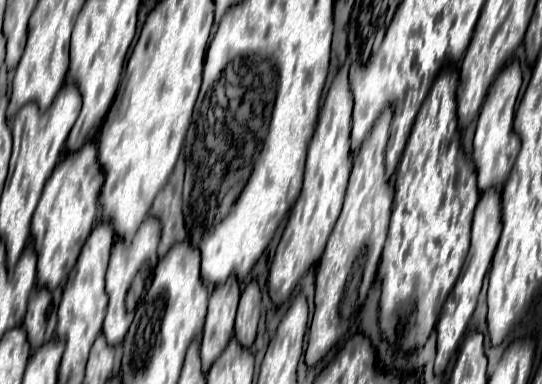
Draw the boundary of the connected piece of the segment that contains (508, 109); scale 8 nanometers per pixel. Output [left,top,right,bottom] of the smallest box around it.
[473,62,521,192]

